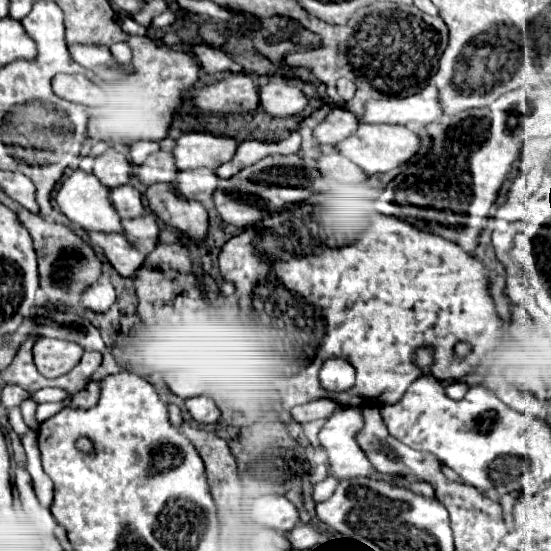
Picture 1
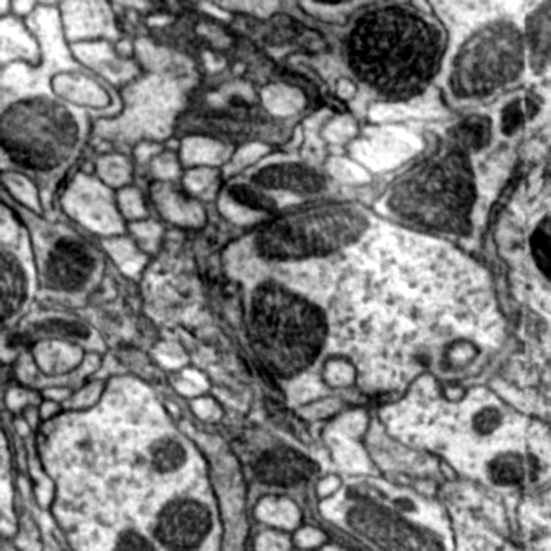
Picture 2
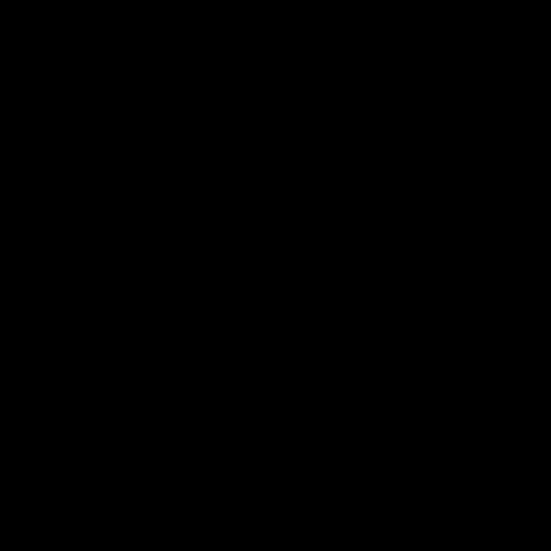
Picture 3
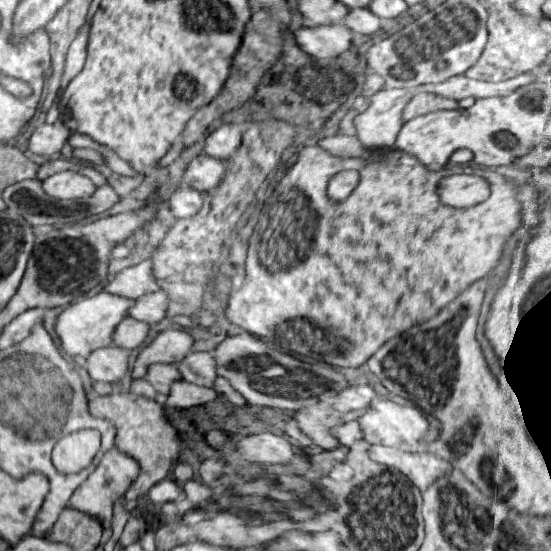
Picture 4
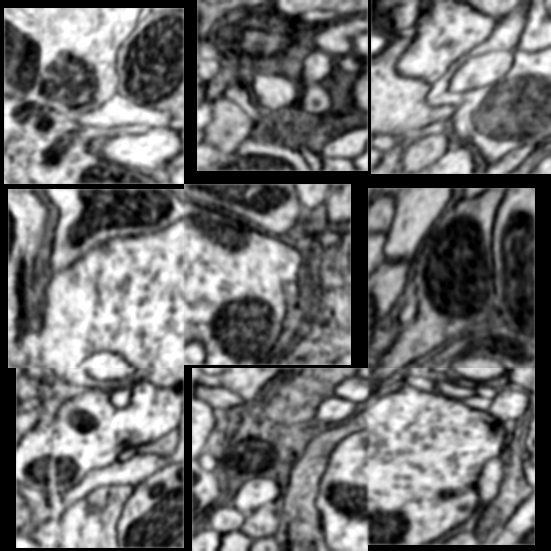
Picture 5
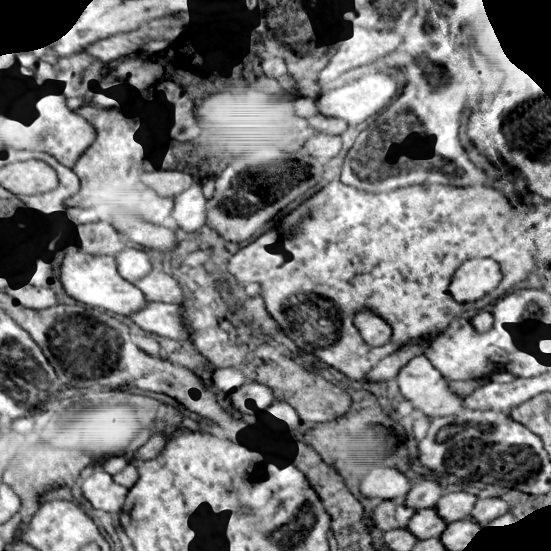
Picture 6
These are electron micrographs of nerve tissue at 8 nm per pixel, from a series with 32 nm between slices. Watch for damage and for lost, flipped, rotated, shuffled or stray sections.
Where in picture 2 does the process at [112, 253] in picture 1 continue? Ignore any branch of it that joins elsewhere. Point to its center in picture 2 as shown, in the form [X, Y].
[128, 261]

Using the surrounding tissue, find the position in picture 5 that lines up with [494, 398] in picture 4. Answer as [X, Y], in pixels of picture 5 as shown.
[34, 167]

